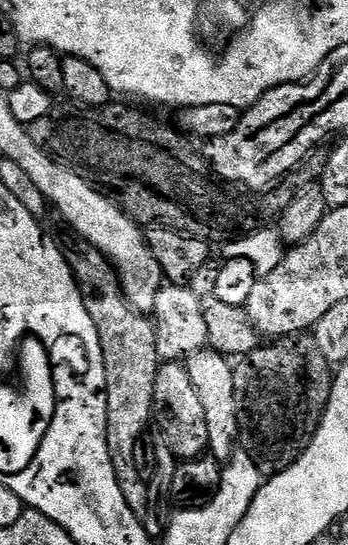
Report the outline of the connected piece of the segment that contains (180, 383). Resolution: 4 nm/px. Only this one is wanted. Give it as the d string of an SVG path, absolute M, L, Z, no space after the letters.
M180 362L163 363L154 380L154 404L152 405L154 426L157 426L158 437L166 440L166 448L178 460L199 458L207 451L208 433L206 432L206 412L202 412L202 400L194 392L187 365Z

